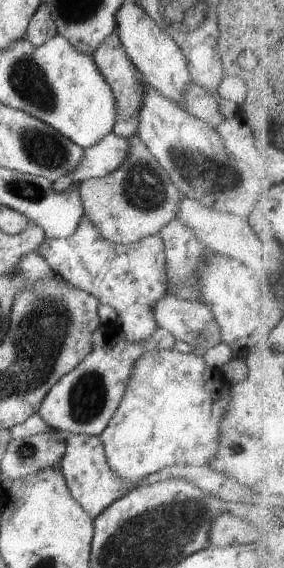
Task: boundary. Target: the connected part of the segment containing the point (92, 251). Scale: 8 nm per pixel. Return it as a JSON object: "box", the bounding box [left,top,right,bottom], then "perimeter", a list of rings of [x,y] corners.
{"box":[37,214,169,342],"perimeter":[[[83,214],[73,236],[69,236],[69,238],[47,238],[45,236],[45,242],[39,246],[37,253],[45,259],[49,268],[57,276],[70,283],[74,288],[91,293],[91,296],[97,298],[100,304],[111,306],[118,316],[115,327],[121,328],[125,340],[145,342],[159,327],[153,318],[153,308],[155,308],[153,304],[158,304],[159,300],[169,293],[167,276],[165,276],[166,256],[160,234],[145,236],[135,244],[117,246],[117,244],[107,242],[99,234],[97,226]]]}

